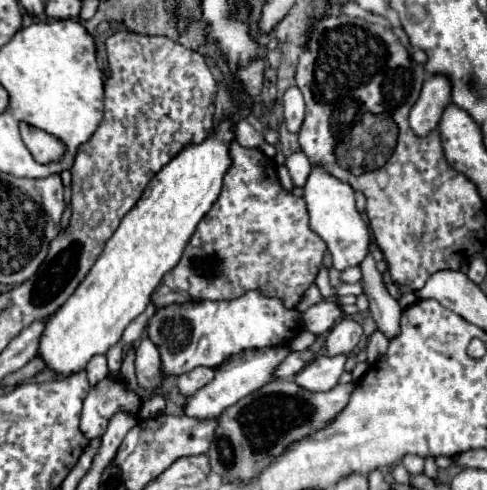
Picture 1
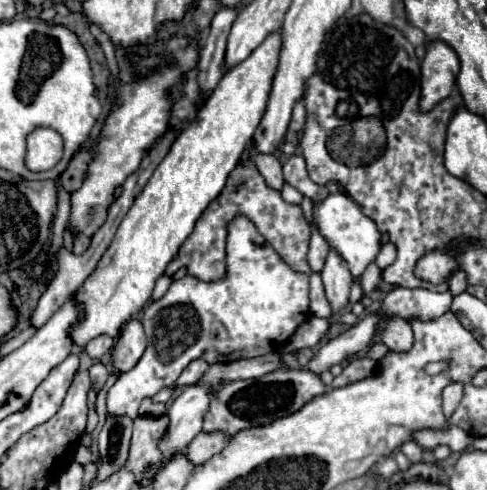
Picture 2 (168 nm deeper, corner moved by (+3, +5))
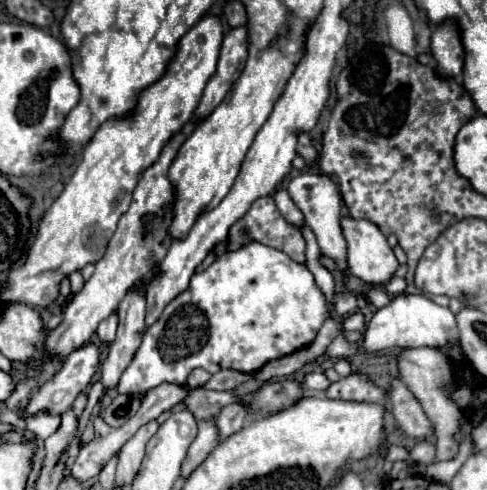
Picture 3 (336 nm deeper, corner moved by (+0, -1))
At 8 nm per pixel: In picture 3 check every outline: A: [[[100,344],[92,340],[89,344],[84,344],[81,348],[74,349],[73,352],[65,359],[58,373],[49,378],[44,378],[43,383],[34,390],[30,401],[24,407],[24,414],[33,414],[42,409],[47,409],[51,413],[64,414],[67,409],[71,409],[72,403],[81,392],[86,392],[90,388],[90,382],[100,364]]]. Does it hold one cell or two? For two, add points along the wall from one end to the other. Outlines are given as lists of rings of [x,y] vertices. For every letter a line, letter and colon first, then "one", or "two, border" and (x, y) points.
A: one

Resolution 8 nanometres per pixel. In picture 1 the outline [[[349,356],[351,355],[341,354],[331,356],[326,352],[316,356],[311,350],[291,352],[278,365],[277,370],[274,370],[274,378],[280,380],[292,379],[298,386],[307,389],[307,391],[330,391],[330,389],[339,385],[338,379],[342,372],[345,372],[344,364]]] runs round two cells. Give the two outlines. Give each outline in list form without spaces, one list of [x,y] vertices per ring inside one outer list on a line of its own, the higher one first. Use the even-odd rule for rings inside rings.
[[[311,350],[291,352],[287,355],[282,363],[274,370],[274,378],[287,380],[295,378],[295,375],[302,371],[303,367],[315,359],[315,353]]]
[[[322,352],[315,356],[315,359],[309,361],[292,380],[307,391],[330,391],[330,389],[339,385],[338,379],[342,372],[345,372],[344,364],[349,356],[351,355],[331,356],[326,352]]]

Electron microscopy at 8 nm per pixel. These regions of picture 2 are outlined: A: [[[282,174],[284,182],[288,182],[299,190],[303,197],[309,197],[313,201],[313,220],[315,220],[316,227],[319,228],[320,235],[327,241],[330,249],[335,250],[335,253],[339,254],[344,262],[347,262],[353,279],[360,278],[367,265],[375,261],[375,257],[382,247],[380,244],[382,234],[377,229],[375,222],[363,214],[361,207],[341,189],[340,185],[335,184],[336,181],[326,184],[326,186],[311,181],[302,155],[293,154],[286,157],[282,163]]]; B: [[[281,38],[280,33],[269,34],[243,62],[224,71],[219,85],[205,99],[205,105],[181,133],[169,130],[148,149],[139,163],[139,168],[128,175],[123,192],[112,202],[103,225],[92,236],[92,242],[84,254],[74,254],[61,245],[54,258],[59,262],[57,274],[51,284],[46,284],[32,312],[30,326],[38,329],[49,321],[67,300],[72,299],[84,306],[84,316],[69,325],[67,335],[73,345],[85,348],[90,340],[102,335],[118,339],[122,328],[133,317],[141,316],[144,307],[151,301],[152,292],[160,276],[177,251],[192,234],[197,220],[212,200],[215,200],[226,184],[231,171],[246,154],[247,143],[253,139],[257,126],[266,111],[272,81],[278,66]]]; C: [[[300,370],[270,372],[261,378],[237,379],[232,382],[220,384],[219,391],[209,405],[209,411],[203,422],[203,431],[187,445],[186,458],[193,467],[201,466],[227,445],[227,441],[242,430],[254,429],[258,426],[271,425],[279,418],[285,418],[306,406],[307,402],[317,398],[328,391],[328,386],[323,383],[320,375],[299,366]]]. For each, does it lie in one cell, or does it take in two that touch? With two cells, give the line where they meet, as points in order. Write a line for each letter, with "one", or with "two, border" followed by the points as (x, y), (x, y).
A: two, border (341, 189), (332, 191), (322, 198), (313, 201)
B: two, border (178, 133), (118, 223), (112, 240), (104, 249), (88, 276), (71, 294), (72, 298)
C: two, border (203, 431), (208, 433), (220, 432), (229, 439)

